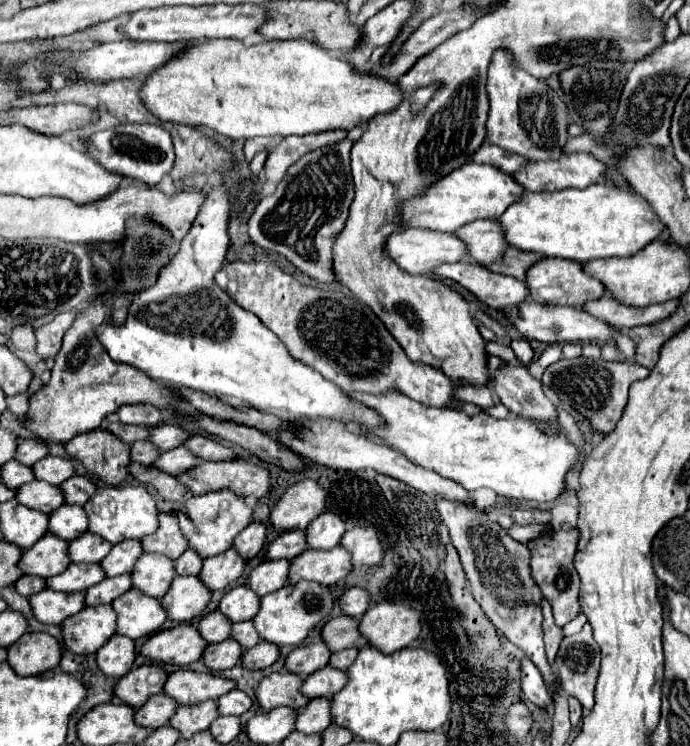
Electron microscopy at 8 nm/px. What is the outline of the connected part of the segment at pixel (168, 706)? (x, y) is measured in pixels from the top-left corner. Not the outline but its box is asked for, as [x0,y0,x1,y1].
[136,692,178,730]

